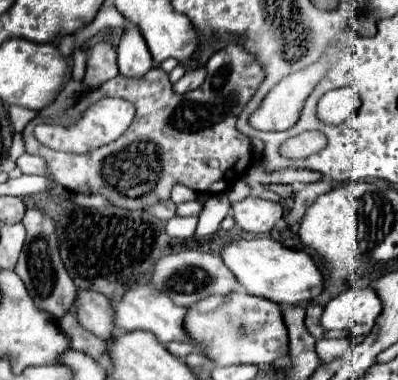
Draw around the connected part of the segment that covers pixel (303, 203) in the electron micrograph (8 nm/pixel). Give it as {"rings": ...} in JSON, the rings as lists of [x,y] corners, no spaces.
{"rings":[[[329,181],[307,183],[303,189],[299,189],[299,191],[295,193],[295,205],[293,205],[293,209],[289,211],[289,215],[285,217],[285,223],[289,223],[289,225],[297,223],[297,221],[303,217],[303,213],[307,211],[307,207],[309,207],[321,193],[327,193],[327,191],[331,191],[331,189],[333,189],[333,183],[329,183]]]}

